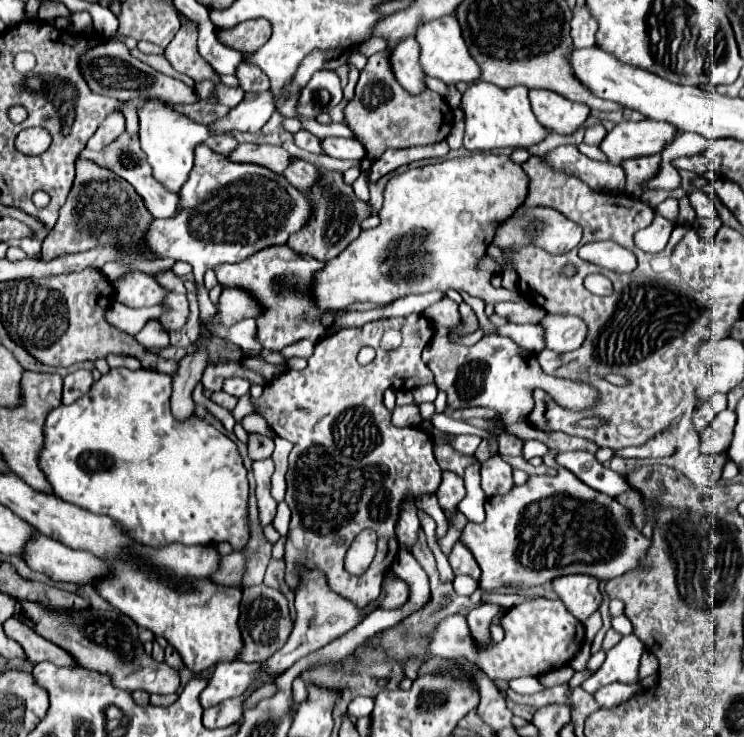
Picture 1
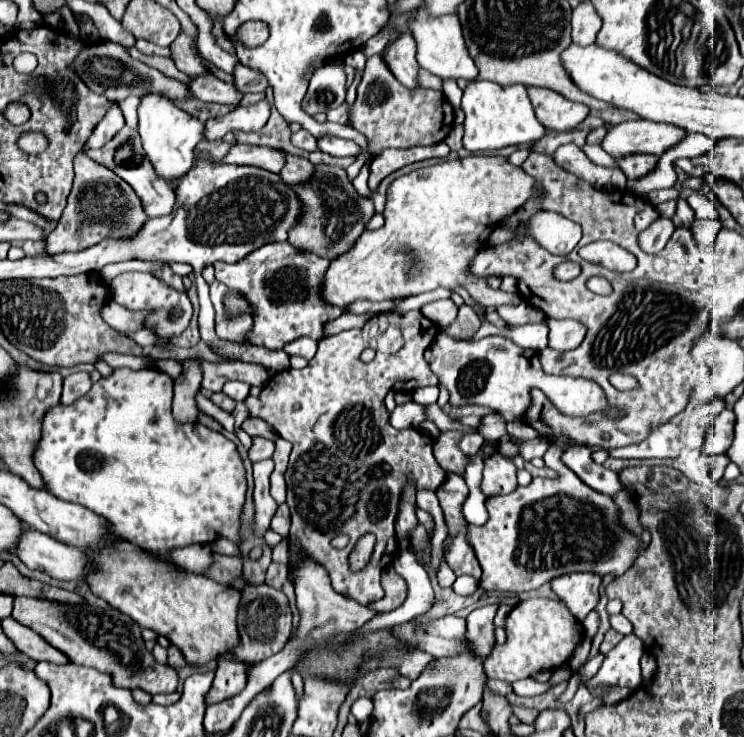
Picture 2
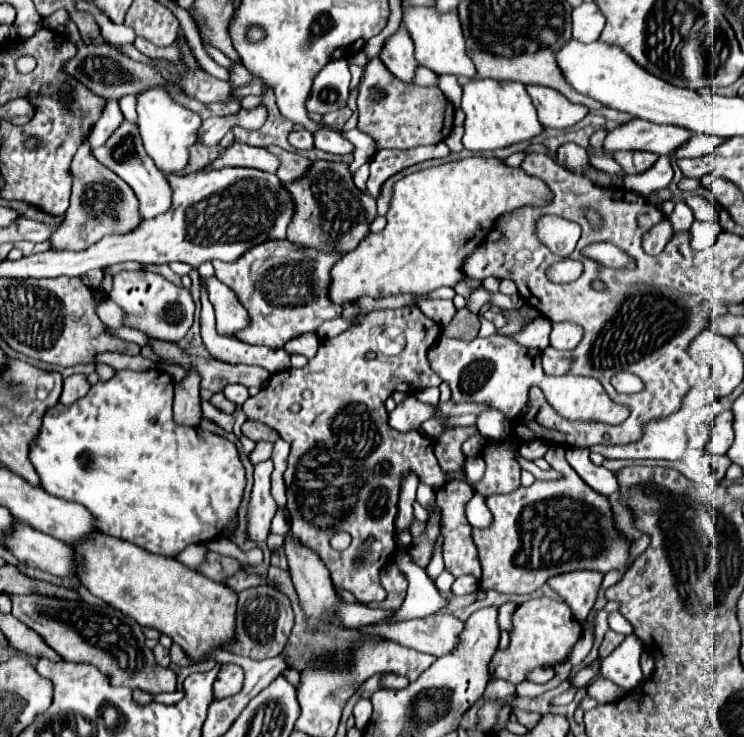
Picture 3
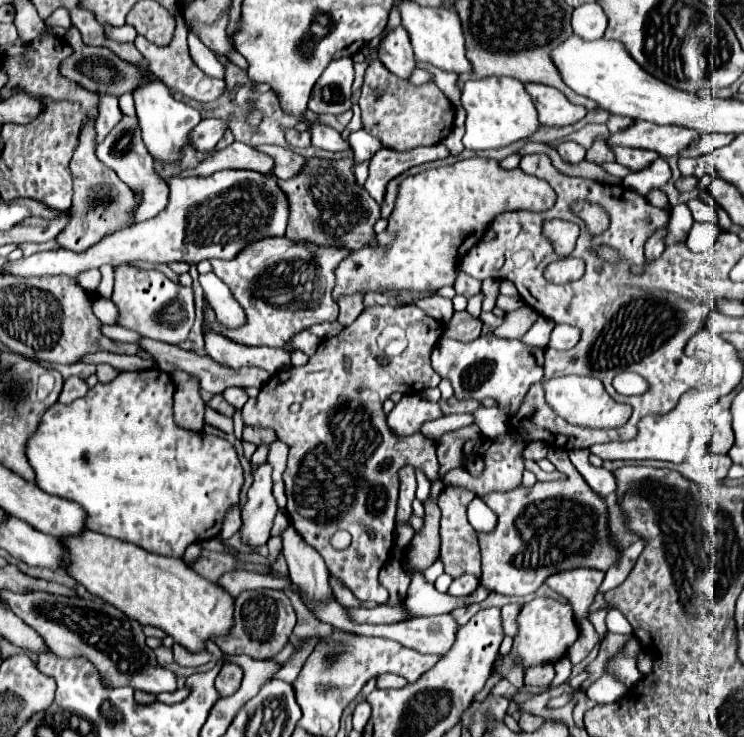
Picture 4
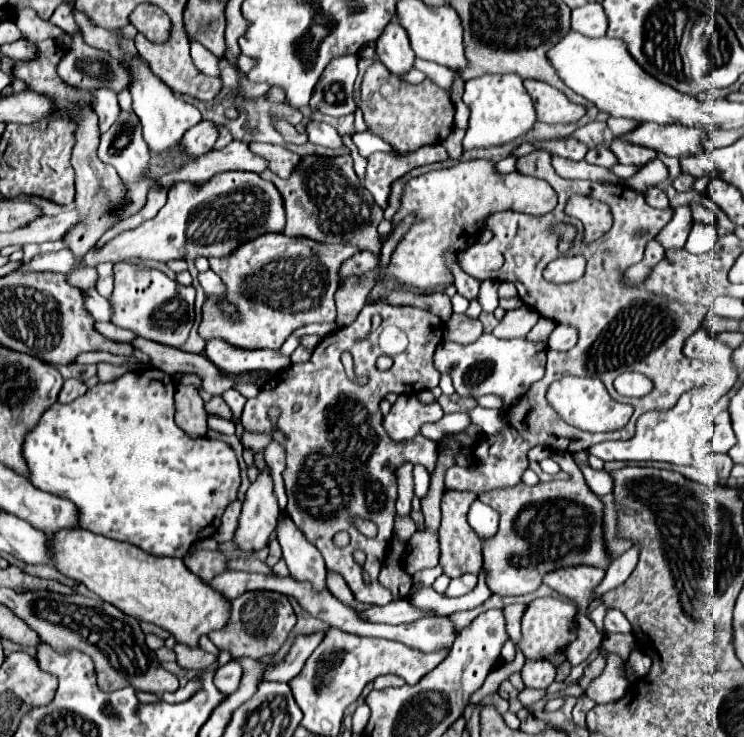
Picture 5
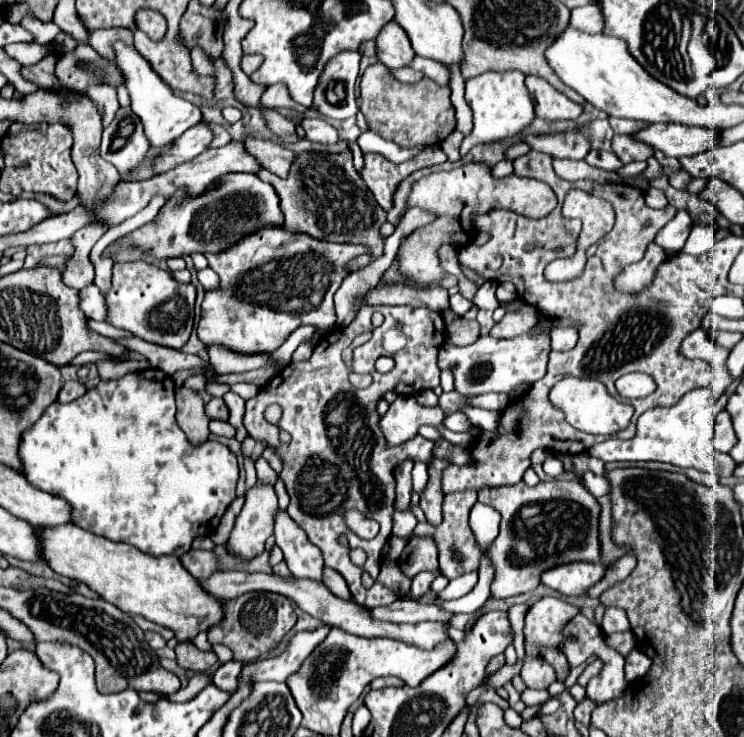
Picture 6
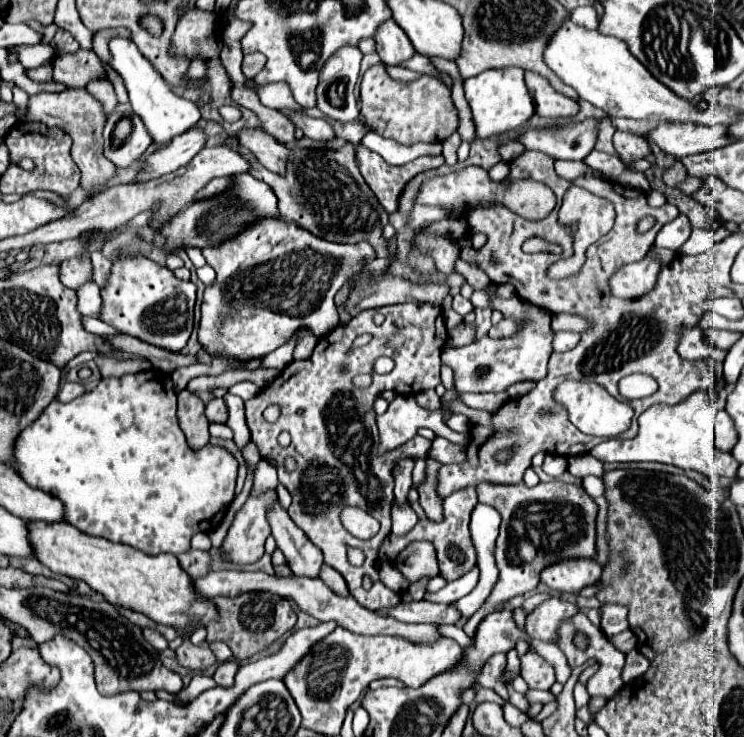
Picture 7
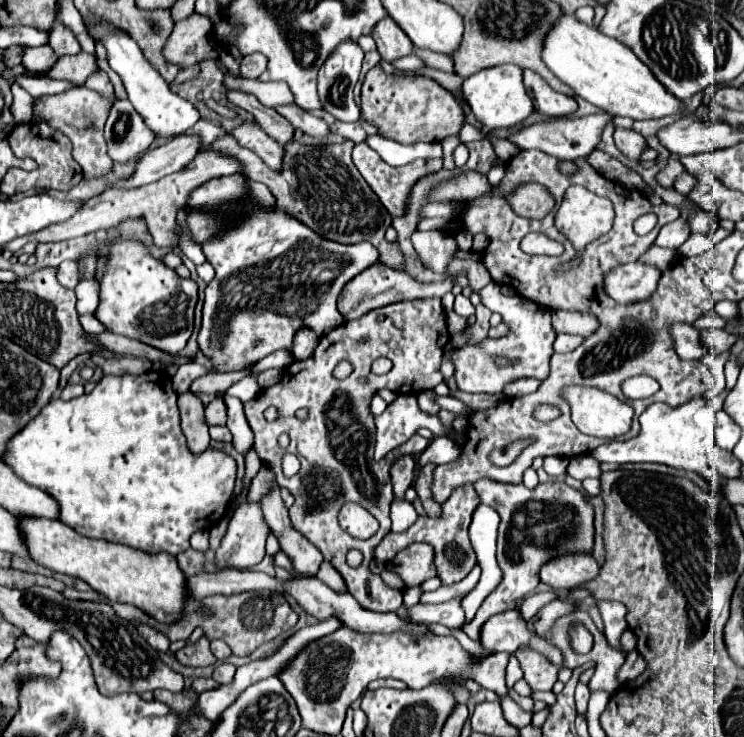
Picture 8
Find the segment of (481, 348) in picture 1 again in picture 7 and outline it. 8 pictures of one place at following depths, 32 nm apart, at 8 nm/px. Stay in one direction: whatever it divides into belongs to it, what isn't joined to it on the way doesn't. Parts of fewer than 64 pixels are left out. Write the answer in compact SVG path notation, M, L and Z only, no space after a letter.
M491 284L490 294L491 309L502 312L504 317L528 318L530 322L514 336L510 338L480 338L478 342L472 342L462 348L444 346L442 348L442 364L450 366L454 370L454 382L458 392L506 392L512 384L544 378L546 376L546 364L552 354L552 330L550 330L550 316L542 308L530 306L518 296L510 300L500 300L496 296L496 284Z

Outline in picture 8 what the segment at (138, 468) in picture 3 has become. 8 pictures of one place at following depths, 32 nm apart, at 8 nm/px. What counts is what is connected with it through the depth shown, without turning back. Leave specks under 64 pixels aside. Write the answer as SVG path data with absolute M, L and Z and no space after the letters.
M150 370L138 376L126 374L126 376L104 376L96 388L90 394L78 396L70 402L62 402L60 398L52 398L48 402L48 406L42 408L42 412L24 428L20 430L14 440L8 446L6 458L4 462L8 462L12 466L12 470L26 480L30 486L36 486L44 492L48 492L52 498L56 498L60 502L60 518L64 524L68 524L70 528L74 528L76 532L90 536L90 538L104 538L108 542L118 542L118 544L126 544L132 548L140 548L148 554L158 554L158 552L168 552L168 554L180 554L188 550L188 540L194 532L198 530L210 530L214 528L220 518L228 512L232 496L234 496L234 480L236 480L236 460L232 456L228 456L222 450L214 450L208 448L200 454L192 454L186 446L186 438L180 430L180 418L178 418L178 406L176 406L176 390L172 388L170 382L170 374L168 372L160 372L160 370Z

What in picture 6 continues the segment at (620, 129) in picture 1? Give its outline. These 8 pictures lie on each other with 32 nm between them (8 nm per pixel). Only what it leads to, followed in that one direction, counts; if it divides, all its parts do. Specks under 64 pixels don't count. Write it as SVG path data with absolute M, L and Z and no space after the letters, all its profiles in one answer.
M648 124L640 132L632 134L634 140L644 142L644 144L656 148L656 150L662 150L666 156L674 156L674 158L694 156L694 154L700 154L700 152L714 148L716 136L718 136L718 130L708 132L708 128L696 128L696 126L684 126L684 124Z

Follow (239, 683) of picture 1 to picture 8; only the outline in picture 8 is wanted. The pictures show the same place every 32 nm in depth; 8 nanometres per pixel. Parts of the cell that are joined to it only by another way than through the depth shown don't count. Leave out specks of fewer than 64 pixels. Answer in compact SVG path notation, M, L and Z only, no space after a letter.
M224 662L224 664L218 664L218 666L214 668L212 678L214 678L218 684L230 684L232 678L234 678L234 672L236 672L236 666L230 664L230 662Z

